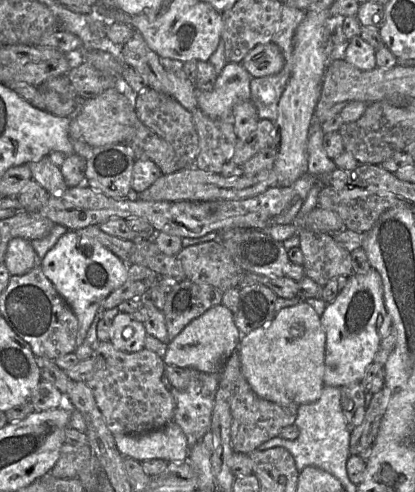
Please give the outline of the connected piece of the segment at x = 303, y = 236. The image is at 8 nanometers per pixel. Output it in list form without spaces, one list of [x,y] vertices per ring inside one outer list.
[[[300,227],[297,233],[300,240],[299,249],[303,253],[303,267],[305,275],[324,287],[334,277],[345,276],[347,278],[355,275],[350,252],[341,247],[332,234],[325,232],[314,232],[310,229]]]

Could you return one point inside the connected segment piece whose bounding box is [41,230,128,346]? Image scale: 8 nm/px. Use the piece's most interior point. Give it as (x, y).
(84, 272)

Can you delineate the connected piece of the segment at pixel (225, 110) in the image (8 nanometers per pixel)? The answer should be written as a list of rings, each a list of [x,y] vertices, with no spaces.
[[[227,63],[211,90],[197,90],[198,108],[212,118],[231,118],[237,104],[251,99],[251,79],[241,63]]]

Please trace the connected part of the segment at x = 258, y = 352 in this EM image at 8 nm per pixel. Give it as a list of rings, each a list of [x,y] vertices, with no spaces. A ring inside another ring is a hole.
[[[305,302],[281,309],[272,322],[241,337],[241,373],[259,397],[279,405],[317,401],[324,388],[326,335],[316,311]]]

